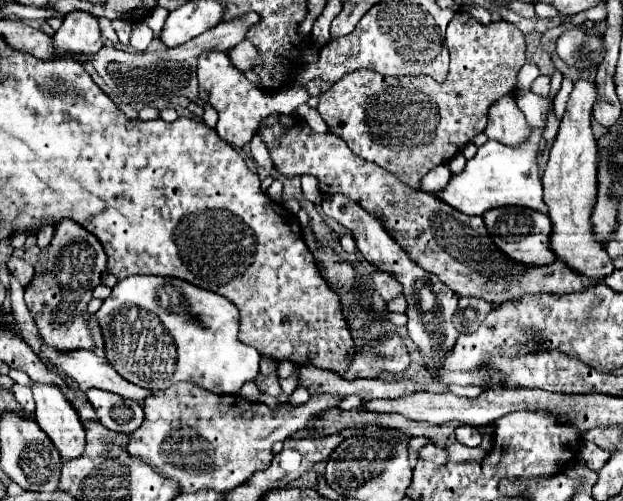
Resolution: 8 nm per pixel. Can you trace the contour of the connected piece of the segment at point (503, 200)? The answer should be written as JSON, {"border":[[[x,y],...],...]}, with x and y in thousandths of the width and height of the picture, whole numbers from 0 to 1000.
{"border":[[[841,186],[841,190],[828,194],[828,206],[854,253],[851,277],[835,293],[815,293],[799,281],[783,281],[780,289],[774,289],[767,297],[764,313],[748,325],[745,341],[735,349],[726,349],[719,369],[709,381],[697,385],[706,401],[726,409],[732,421],[738,421],[745,429],[774,429],[783,417],[815,413],[815,409],[851,413],[851,417],[876,425],[880,413],[870,401],[870,361],[864,349],[860,313],[864,313],[864,293],[867,293],[864,281],[870,277],[870,261],[876,253],[876,234],[886,218],[886,202],[880,194]]]}

